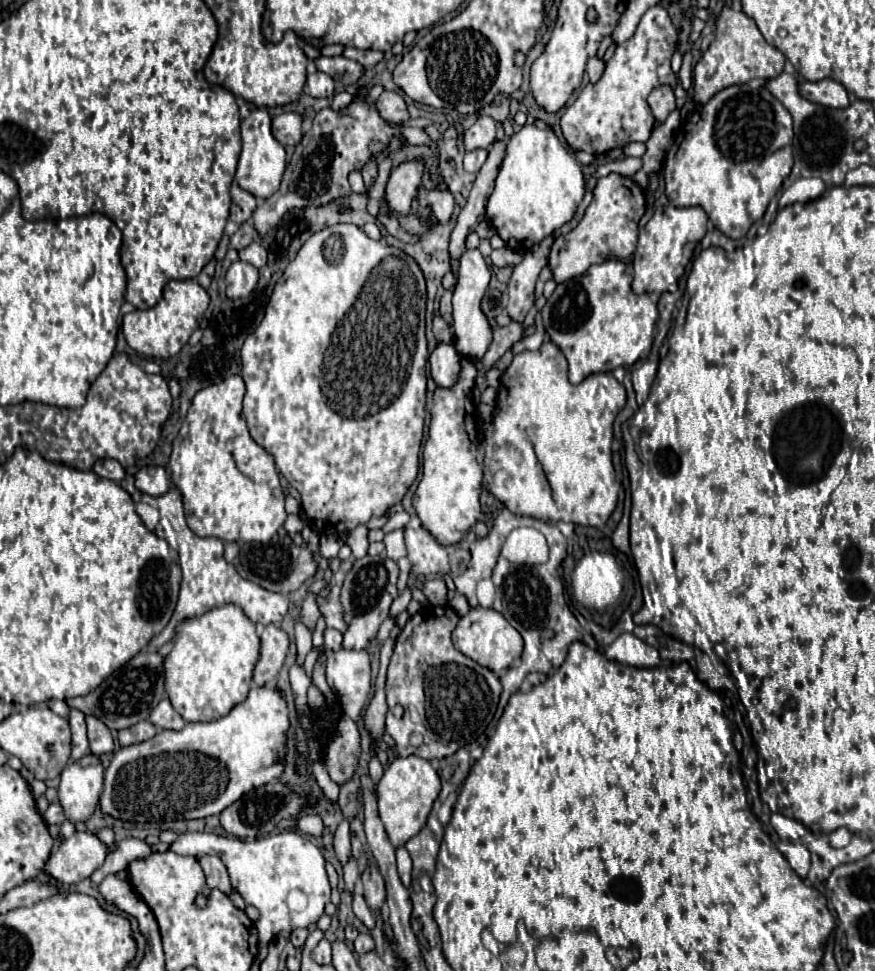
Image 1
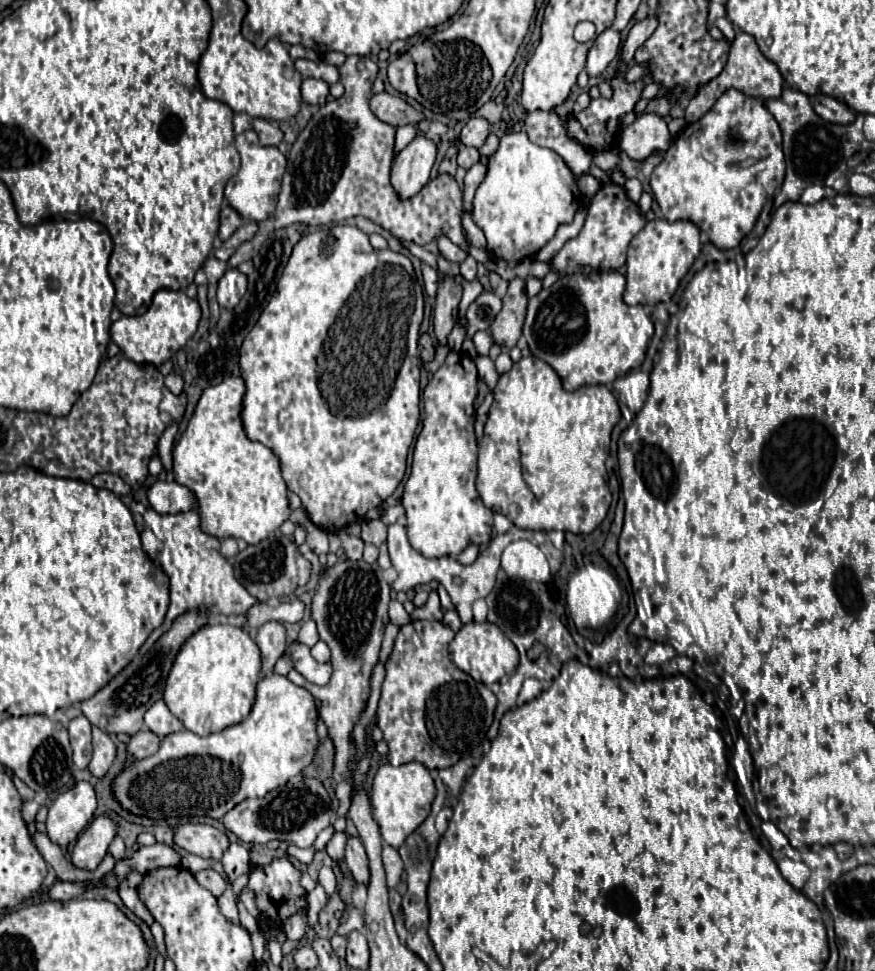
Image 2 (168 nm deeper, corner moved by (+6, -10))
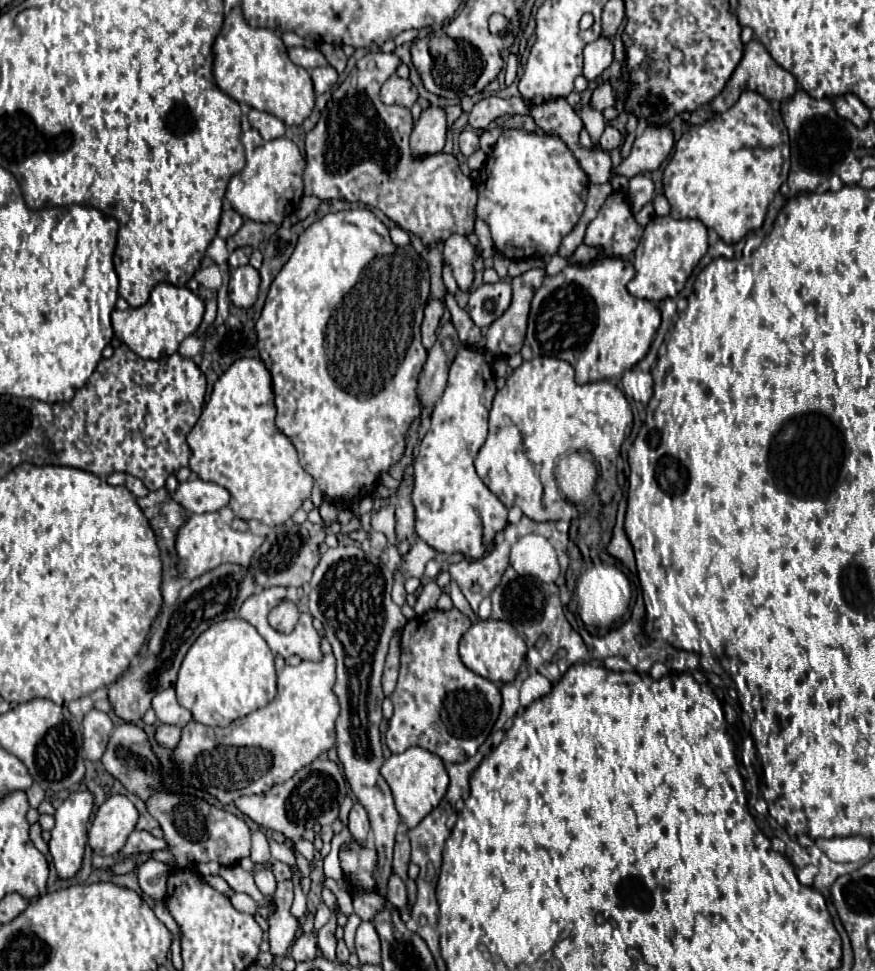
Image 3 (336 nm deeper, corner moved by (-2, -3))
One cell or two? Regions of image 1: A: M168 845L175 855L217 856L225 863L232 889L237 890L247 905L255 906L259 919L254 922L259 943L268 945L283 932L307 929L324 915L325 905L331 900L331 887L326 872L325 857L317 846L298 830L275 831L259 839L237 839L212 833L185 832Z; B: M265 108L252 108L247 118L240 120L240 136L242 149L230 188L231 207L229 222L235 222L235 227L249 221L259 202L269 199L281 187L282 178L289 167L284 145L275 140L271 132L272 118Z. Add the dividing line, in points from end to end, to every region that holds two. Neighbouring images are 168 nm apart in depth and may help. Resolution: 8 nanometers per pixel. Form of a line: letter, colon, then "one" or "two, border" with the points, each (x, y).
A: one
B: two, border (234, 183), (237, 183), (260, 200)

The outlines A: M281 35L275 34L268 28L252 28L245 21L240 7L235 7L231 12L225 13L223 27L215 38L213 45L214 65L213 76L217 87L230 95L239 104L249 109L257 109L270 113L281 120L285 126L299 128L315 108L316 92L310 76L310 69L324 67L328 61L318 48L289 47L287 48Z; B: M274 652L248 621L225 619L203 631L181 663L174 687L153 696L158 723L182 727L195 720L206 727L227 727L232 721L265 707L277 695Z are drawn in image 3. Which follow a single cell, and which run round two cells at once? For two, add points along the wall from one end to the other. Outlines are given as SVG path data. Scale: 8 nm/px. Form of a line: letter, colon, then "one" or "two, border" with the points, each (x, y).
A: two, border (288, 48), (286, 50), (288, 57), (297, 65), (309, 70)
B: two, border (174, 687), (176, 700), (191, 713), (192, 719)

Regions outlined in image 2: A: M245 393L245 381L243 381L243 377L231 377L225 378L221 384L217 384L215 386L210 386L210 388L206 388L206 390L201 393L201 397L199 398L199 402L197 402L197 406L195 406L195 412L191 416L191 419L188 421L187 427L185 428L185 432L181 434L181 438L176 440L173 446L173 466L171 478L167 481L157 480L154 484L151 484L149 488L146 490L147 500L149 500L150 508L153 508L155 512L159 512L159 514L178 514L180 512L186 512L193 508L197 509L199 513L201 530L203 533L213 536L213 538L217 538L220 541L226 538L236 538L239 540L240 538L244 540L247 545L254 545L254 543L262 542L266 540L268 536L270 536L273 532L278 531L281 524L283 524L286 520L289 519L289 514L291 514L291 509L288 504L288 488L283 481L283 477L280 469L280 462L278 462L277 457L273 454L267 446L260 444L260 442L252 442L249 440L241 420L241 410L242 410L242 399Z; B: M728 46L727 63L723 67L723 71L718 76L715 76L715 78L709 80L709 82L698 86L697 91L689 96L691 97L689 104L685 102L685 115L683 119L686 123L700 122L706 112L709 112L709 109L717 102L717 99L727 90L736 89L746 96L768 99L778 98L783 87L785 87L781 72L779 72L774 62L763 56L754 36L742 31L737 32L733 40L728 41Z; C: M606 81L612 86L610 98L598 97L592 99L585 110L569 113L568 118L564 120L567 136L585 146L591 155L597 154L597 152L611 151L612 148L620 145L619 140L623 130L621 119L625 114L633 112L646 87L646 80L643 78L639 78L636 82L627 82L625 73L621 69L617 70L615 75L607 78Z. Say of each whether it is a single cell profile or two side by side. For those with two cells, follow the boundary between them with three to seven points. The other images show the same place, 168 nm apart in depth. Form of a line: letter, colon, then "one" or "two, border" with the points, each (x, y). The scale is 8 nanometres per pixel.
A: two, border (171, 478), (173, 477), (193, 494), (195, 507)
B: one
C: one

